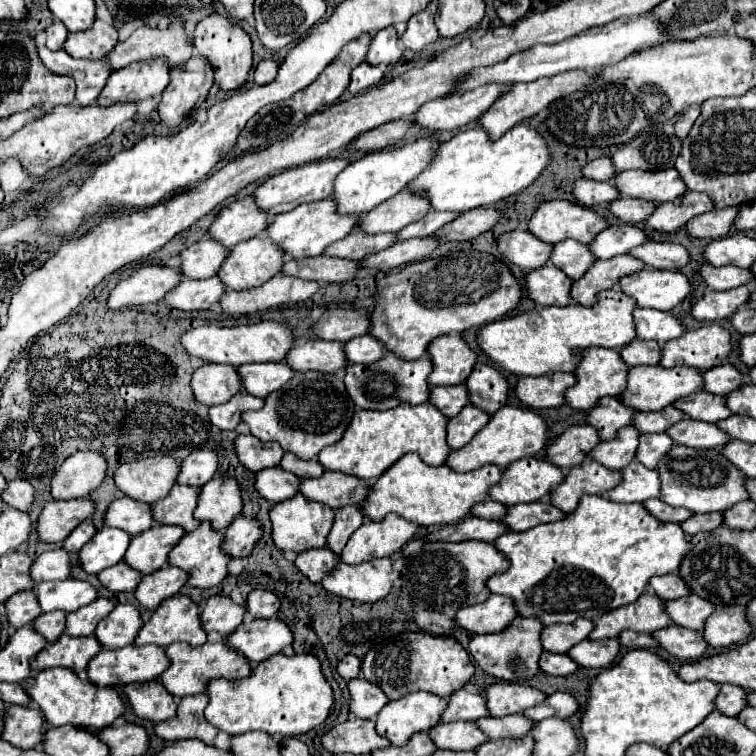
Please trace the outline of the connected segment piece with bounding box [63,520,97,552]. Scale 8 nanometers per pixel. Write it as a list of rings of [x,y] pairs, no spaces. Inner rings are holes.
[[[89,520],[89,522],[81,522],[81,524],[67,536],[67,540],[63,542],[63,548],[65,548],[67,552],[79,552],[79,550],[93,538],[95,532],[97,532],[97,530],[95,530],[95,526],[93,526],[91,520]]]

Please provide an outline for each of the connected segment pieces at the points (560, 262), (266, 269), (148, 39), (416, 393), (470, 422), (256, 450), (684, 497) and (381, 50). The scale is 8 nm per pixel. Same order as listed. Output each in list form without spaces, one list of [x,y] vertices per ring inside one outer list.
[[[563,240],[555,244],[555,254],[551,254],[551,262],[563,268],[569,278],[579,280],[597,262],[597,258],[591,254],[587,244],[581,244],[577,240]]]
[[[259,234],[231,250],[227,262],[223,262],[219,270],[219,278],[233,290],[249,290],[281,274],[283,264],[283,248],[265,234]]]
[[[175,20],[167,32],[151,32],[149,26],[137,28],[125,42],[119,42],[111,54],[107,54],[109,70],[125,68],[133,62],[145,62],[153,58],[167,60],[169,68],[181,66],[193,56],[191,40],[183,22]]]
[[[387,354],[379,362],[371,364],[369,368],[363,364],[349,364],[345,374],[345,388],[355,406],[365,410],[389,410],[399,404],[421,404],[429,400],[429,382],[427,376],[433,370],[433,362],[429,356],[421,360],[401,360],[395,354]]]
[[[469,404],[455,418],[451,418],[451,426],[447,426],[447,442],[451,442],[453,450],[463,448],[471,438],[489,422],[489,414],[481,408]]]
[[[241,434],[237,438],[239,460],[253,472],[279,466],[285,450],[277,442],[261,442],[253,434]]]
[[[675,444],[675,450],[671,450],[671,454],[663,458],[663,462],[659,462],[659,474],[663,482],[661,500],[671,506],[683,506],[697,514],[725,512],[737,502],[749,500],[745,474],[737,466],[731,466],[731,462],[715,448],[697,450]]]
[[[389,26],[387,30],[379,30],[369,46],[367,52],[367,62],[371,66],[389,66],[395,64],[401,58],[403,50],[399,46],[399,36],[395,32],[393,26]]]

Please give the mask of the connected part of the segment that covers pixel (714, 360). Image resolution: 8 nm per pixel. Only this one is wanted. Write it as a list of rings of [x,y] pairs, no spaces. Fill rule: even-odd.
[[[711,324],[665,342],[661,366],[693,366],[705,372],[727,360],[731,350],[733,346],[729,330],[721,328],[719,324]]]

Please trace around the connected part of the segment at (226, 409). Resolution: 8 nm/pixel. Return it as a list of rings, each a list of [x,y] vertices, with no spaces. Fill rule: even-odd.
[[[239,392],[227,404],[211,406],[209,418],[221,430],[235,430],[237,424],[241,422],[241,414],[245,410],[259,410],[259,408],[263,408],[263,404],[265,404],[263,398],[257,398],[249,392]]]

